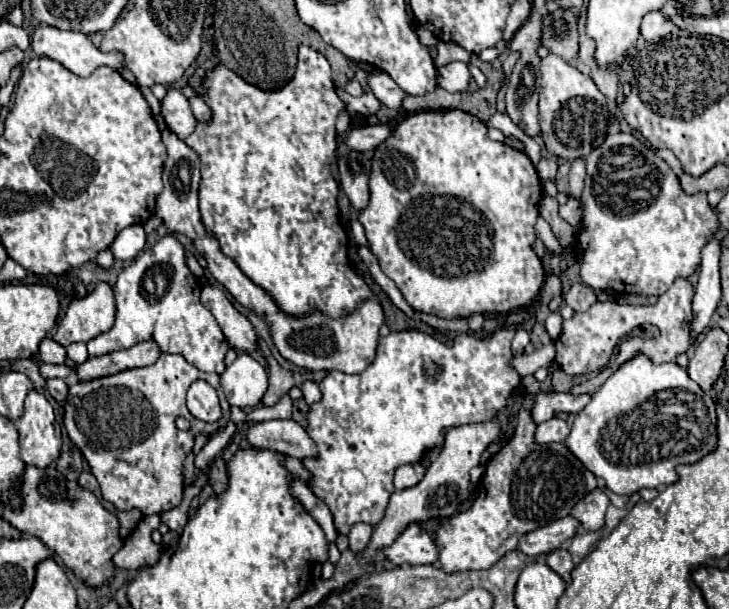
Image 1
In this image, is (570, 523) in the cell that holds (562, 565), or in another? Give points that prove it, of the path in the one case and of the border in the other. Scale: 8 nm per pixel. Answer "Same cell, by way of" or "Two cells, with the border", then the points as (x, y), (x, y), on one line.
Two cells, with the border (543, 557), (545, 555), (548, 555), (550, 552), (553, 552), (554, 550), (557, 550), (558, 548), (565, 546)

